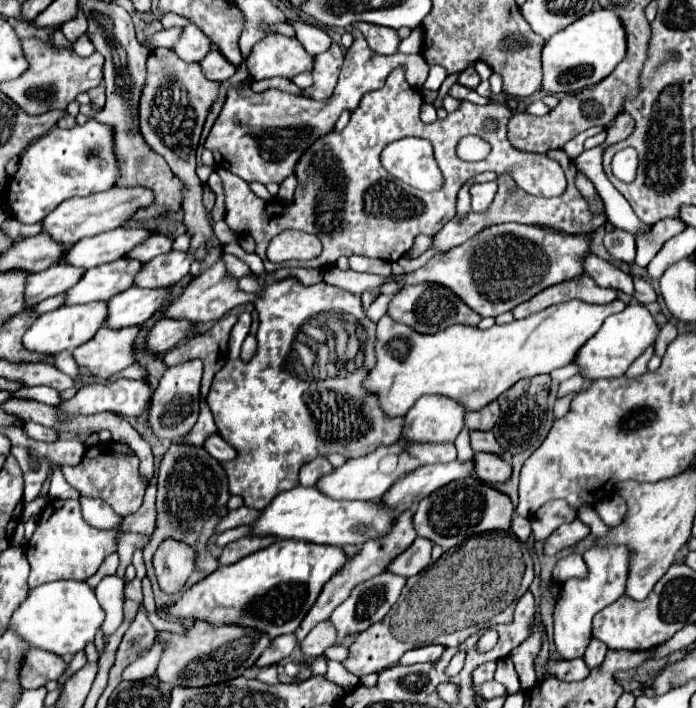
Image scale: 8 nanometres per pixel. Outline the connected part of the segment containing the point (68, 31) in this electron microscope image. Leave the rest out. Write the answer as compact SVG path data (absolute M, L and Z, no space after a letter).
M78 11L78 17L76 17L76 19L72 19L72 21L68 21L68 23L62 25L62 33L66 35L66 39L68 39L70 43L76 43L78 37L82 37L82 35L86 33L86 27L88 27L86 17Z

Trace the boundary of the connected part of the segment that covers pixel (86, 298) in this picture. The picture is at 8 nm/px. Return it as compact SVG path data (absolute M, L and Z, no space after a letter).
M118 259L106 265L98 265L94 269L86 269L74 289L66 291L64 305L76 303L92 303L92 301L108 301L122 289L128 289L134 281L134 275L142 263L134 259Z

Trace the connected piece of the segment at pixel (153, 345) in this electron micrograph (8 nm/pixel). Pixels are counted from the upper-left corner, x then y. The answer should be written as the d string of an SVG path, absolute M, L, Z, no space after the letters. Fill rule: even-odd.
M160 319L156 321L156 325L148 331L146 335L146 351L150 351L152 355L158 353L166 353L168 349L172 349L176 343L180 343L182 339L186 339L190 333L194 331L194 325L190 321L174 321L174 319Z

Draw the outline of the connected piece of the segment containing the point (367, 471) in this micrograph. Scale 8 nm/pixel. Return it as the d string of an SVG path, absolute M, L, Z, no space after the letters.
M398 441L396 445L380 447L366 457L348 459L342 467L334 469L326 477L320 477L316 487L326 497L332 497L338 501L374 501L374 499L380 499L398 477L414 471L414 467L432 465L432 463L450 463L454 459L456 459L456 447L452 443L448 445L406 445L404 441Z

